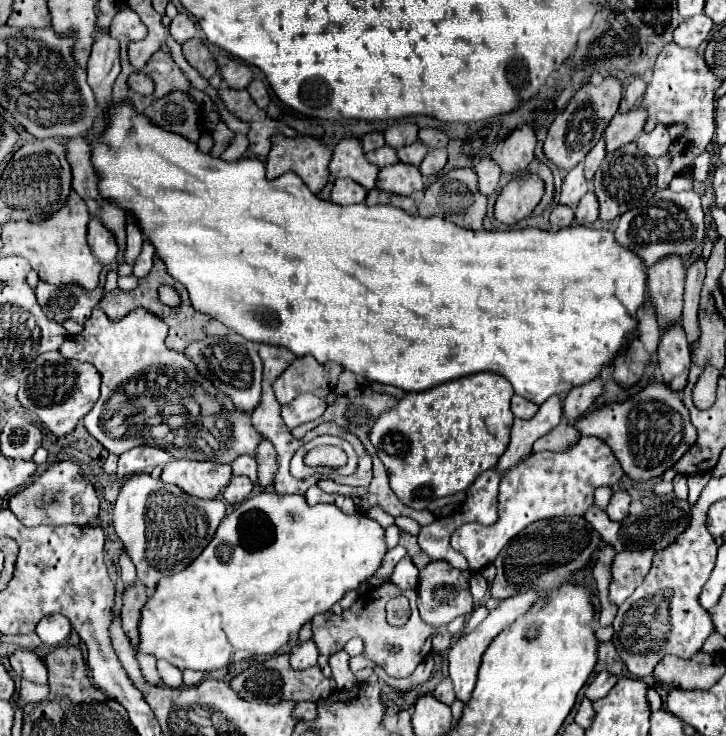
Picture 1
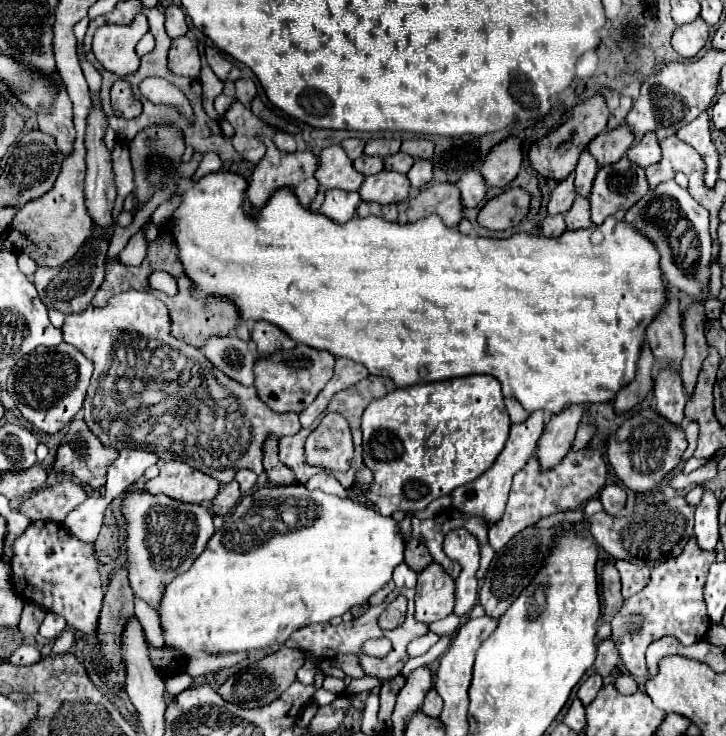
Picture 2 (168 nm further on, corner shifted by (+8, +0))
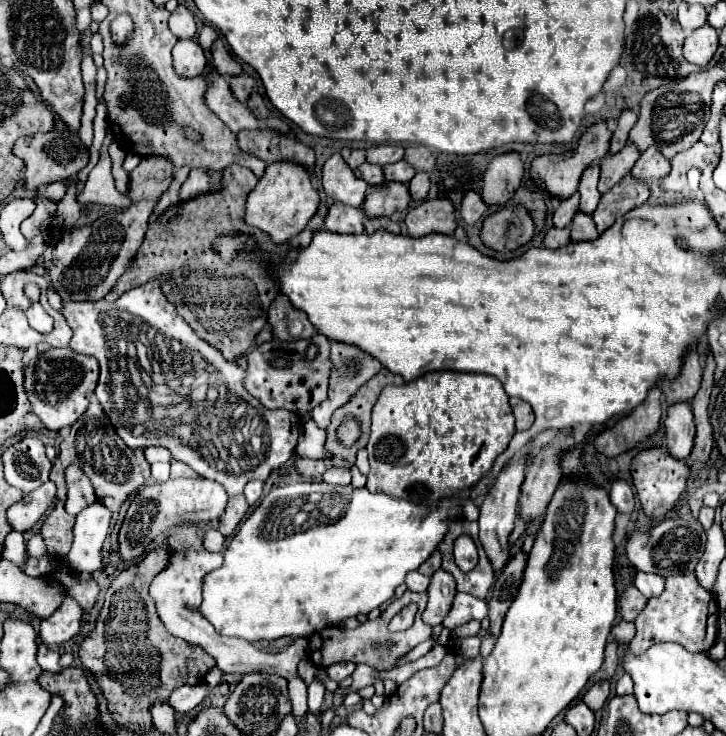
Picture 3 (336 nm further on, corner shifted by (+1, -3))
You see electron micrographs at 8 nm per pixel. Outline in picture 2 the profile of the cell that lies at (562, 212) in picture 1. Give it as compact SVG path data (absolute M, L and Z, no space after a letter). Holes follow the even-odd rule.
M556 214L556 216L546 216L544 222L542 222L542 234L544 234L546 238L556 238L556 236L560 236L564 230L566 230L566 226L564 226L564 216L560 216L560 214Z

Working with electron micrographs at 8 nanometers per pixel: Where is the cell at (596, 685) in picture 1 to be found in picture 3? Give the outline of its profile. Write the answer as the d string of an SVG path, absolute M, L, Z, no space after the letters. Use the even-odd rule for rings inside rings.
M599 681L595 683L585 695L583 695L583 701L585 705L589 705L593 711L599 711L605 701L609 699L609 681Z

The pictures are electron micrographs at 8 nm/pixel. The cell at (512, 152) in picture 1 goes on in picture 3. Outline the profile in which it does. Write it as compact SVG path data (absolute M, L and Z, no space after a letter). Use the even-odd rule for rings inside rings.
M517 151L503 153L489 163L489 169L483 175L483 199L493 203L505 203L517 191L523 177L523 161Z

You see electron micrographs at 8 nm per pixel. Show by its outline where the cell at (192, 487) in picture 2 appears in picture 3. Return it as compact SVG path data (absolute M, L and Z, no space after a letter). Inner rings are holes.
M175 461L171 465L171 477L167 483L147 485L143 487L143 491L139 489L133 495L125 521L119 531L119 555L123 561L135 563L139 557L145 555L147 545L153 539L161 537L173 525L181 525L189 521L203 523L203 521L217 519L223 515L225 507L227 507L227 493L219 483L199 477L189 465Z

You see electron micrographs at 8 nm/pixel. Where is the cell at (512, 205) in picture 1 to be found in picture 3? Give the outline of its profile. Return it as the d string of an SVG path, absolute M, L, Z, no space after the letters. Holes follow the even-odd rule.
M509 205L483 221L481 239L495 251L517 249L531 241L533 231L535 227L529 211L523 205Z

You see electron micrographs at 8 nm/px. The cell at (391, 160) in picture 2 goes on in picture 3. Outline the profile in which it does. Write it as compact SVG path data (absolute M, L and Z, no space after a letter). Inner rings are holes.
M401 159L393 165L385 165L383 171L385 171L387 181L399 181L399 183L409 183L411 177L415 175L415 169L405 159Z

